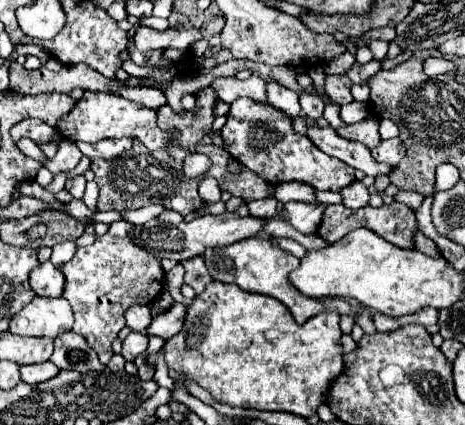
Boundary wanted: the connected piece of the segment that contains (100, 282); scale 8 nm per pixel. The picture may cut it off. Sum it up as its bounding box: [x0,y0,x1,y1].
[59,220,165,364]

